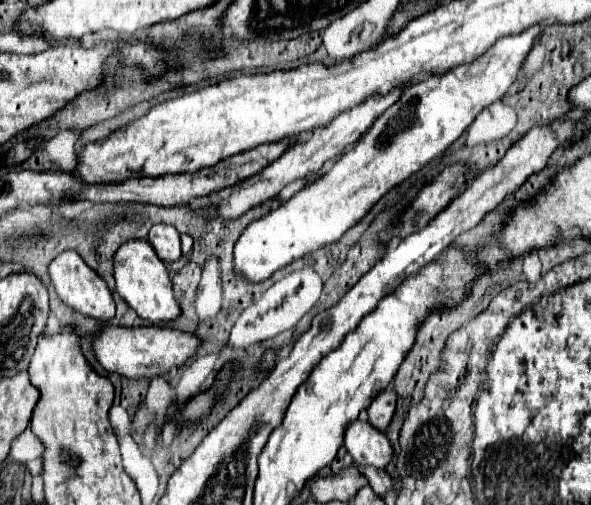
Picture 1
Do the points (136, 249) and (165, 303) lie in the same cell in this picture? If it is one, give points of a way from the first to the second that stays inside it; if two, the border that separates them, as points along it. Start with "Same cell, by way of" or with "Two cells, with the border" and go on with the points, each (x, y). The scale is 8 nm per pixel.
Same cell, by way of (155, 289)

